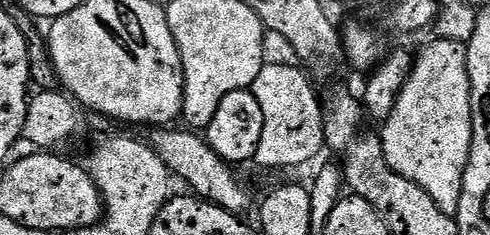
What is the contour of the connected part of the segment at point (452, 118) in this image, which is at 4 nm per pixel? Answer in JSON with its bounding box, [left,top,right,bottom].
[379,38,473,217]

